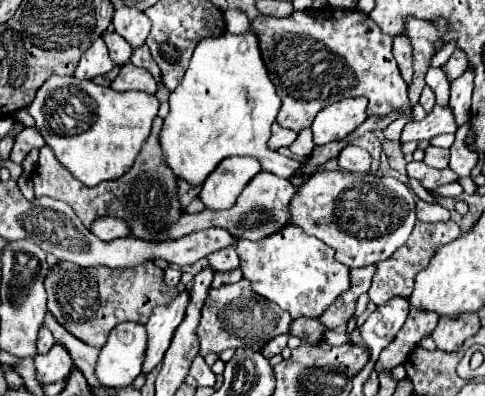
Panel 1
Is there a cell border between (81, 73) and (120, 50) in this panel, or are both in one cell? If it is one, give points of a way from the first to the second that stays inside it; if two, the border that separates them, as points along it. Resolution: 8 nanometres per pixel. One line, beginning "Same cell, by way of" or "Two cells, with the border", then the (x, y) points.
Two cells, with the border (102, 37), (105, 39), (107, 48), (109, 49), (111, 60), (113, 60), (113, 62), (115, 62), (116, 65)

